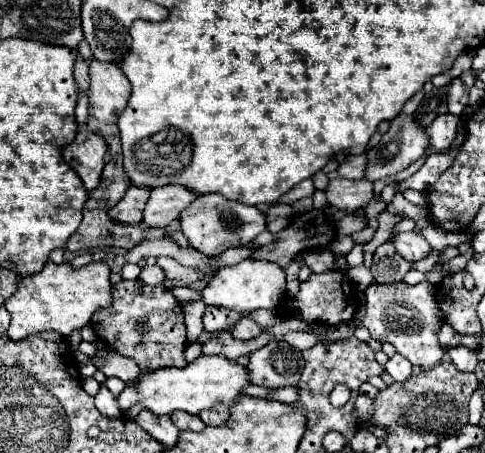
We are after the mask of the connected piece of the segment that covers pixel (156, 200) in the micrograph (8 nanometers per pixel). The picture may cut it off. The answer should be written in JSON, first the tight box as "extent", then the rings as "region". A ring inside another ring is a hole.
{"extent":[143,185,197,229],"region":[[[179,185],[153,189],[143,211],[145,229],[165,229],[197,195]]]}

